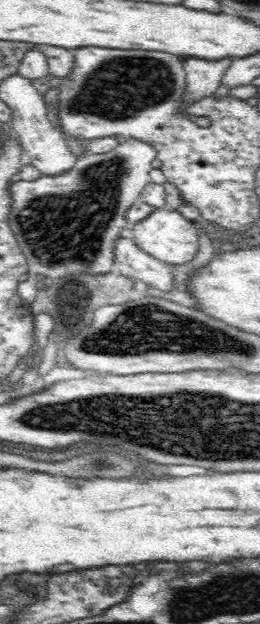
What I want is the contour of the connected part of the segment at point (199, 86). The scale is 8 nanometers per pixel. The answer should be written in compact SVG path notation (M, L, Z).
M197 55L180 56L180 63L185 72L186 92L189 95L206 95L216 91L222 82L222 75L230 65L230 55L224 57L198 57Z

